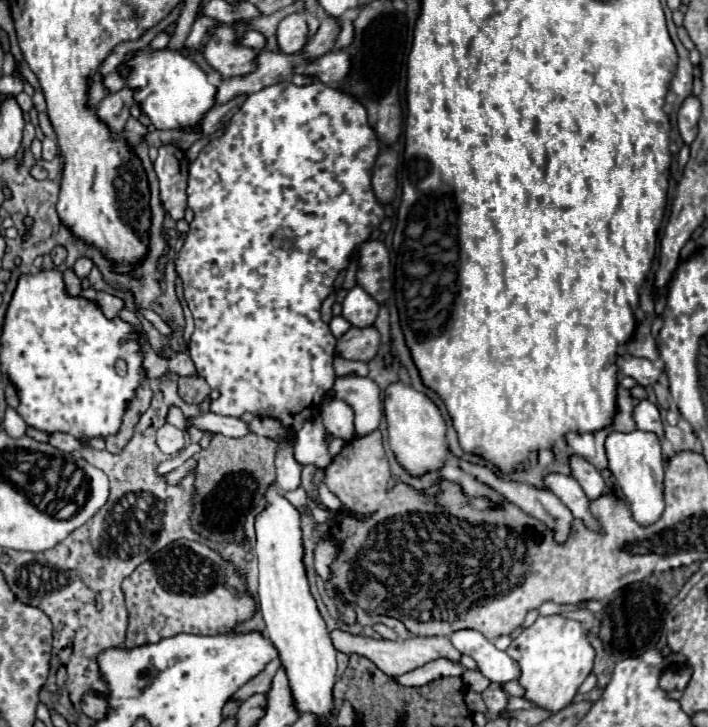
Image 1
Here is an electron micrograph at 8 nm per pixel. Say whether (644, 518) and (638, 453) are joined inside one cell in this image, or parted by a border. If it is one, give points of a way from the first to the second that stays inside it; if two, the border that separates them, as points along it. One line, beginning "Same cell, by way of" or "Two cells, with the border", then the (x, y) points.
Same cell, by way of (634, 464)

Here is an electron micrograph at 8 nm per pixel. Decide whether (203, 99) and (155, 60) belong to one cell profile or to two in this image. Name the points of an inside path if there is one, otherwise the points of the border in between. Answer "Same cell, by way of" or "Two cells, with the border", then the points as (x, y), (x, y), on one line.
Same cell, by way of (169, 72), (167, 55)

